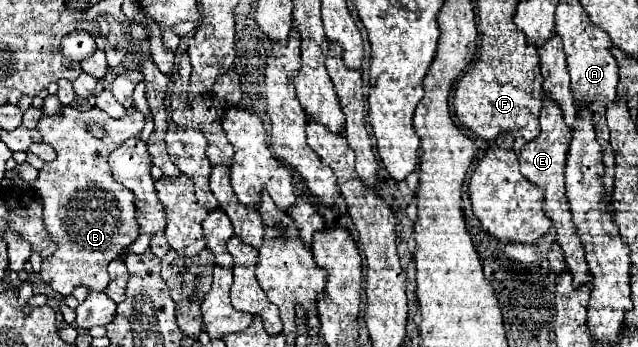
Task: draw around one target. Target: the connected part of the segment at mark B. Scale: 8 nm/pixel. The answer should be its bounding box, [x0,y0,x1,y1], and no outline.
[34,106,144,296]

